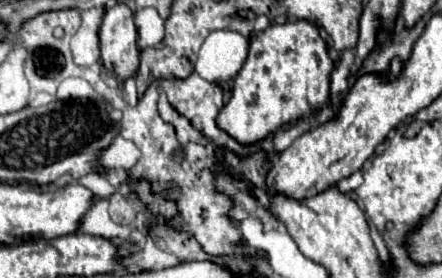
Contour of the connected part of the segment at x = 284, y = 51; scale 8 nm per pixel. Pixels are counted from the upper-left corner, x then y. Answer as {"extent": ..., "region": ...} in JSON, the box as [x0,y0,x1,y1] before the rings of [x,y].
{"extent":[217,20,333,146],"region":[[[297,20],[297,22],[273,24],[251,40],[249,56],[245,60],[245,66],[239,70],[235,78],[231,98],[217,116],[217,126],[225,130],[231,138],[235,138],[239,144],[251,146],[275,134],[281,126],[291,126],[303,118],[311,118],[329,102],[331,70],[333,70],[333,60],[329,58],[327,44],[323,42],[319,30],[311,22]]]}

